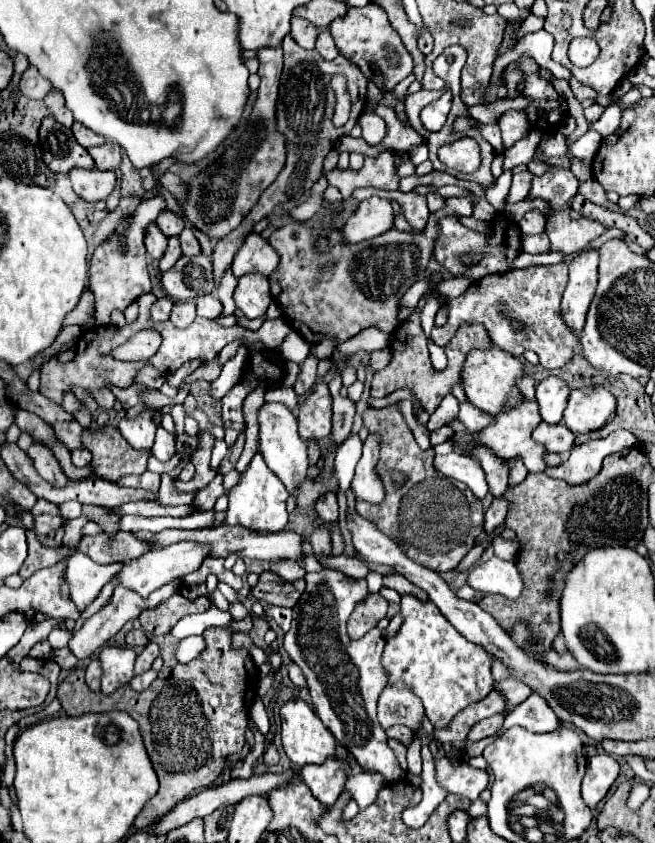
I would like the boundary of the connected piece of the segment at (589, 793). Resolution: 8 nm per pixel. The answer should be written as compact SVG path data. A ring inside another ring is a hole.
M597 754L589 758L587 772L581 784L581 796L591 810L605 798L607 790L611 788L617 776L619 776L619 764L613 756Z

